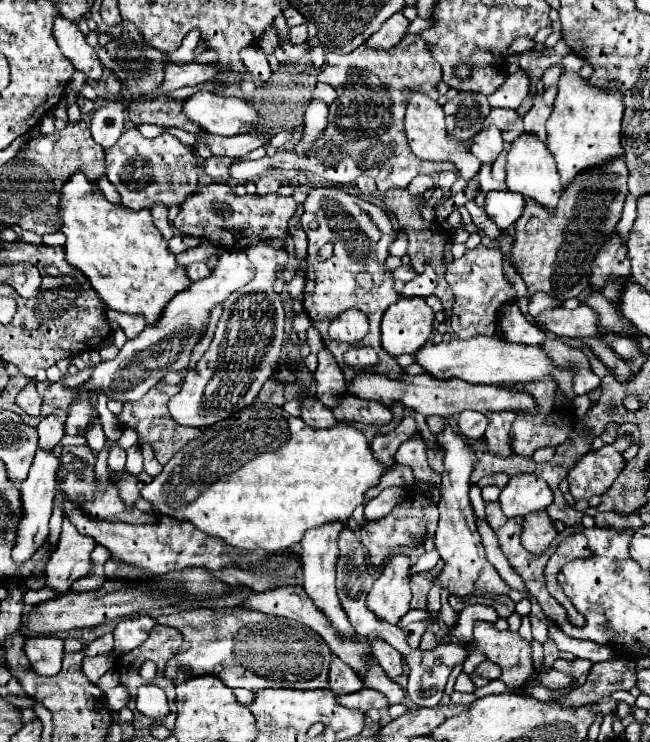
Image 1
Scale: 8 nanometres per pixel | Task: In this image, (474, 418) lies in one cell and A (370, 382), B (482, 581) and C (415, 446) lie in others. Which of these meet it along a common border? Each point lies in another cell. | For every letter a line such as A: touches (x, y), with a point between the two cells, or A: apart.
A: touches (471, 410)
B: touches (464, 436)
C: apart

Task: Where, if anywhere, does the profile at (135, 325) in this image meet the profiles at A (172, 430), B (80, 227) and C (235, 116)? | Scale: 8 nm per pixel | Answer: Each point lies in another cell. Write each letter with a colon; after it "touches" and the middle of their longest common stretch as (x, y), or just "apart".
A: apart
B: touches (130, 313)
C: apart

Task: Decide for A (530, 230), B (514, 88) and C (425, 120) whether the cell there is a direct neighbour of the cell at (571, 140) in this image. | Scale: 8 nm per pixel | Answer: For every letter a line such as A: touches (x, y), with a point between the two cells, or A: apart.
A: touches (591, 168)
B: apart
C: apart

